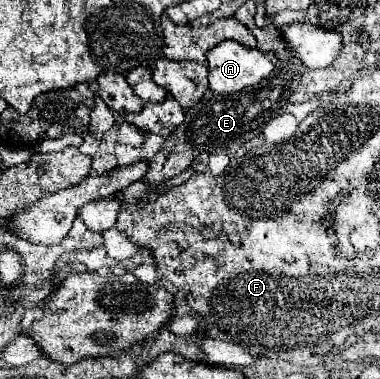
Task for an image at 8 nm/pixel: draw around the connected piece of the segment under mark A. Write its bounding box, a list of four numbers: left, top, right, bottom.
[207,40,277,94]

